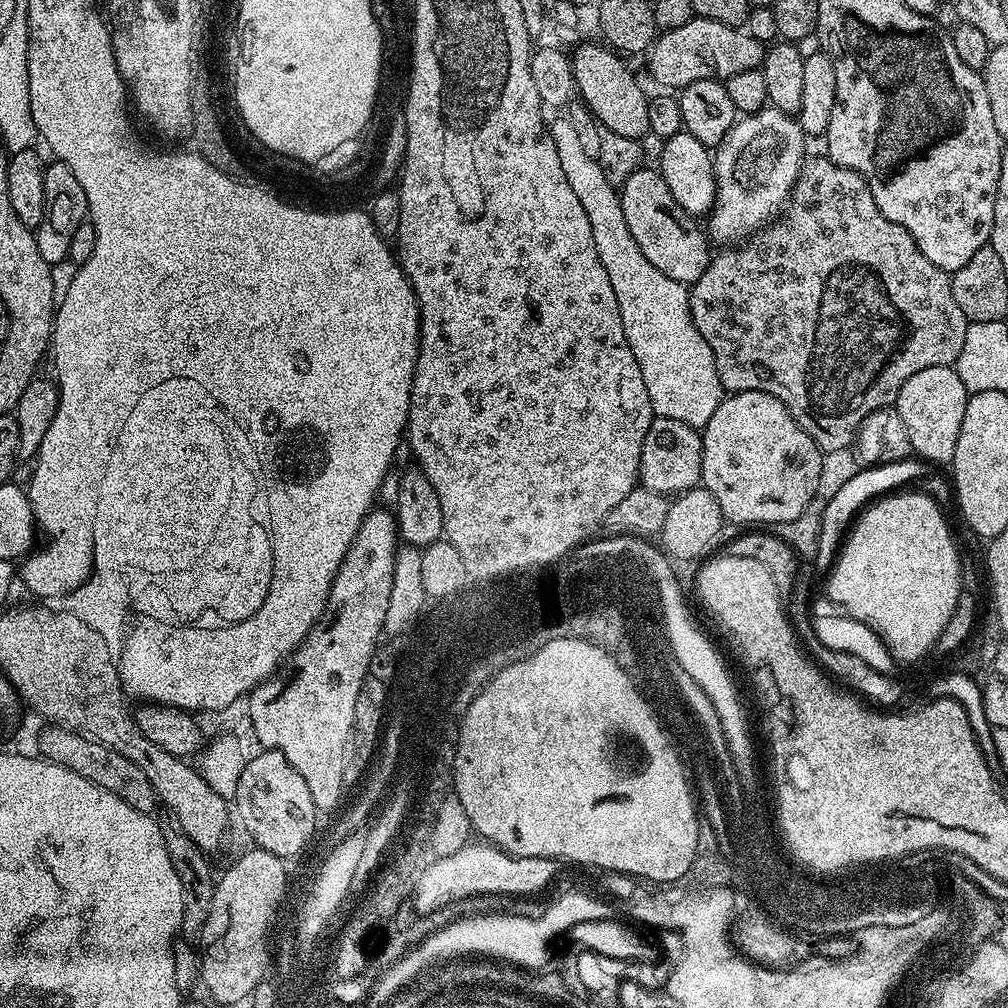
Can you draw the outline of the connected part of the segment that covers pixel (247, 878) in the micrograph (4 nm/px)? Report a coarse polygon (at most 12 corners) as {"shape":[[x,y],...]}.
{"shape":[[253,847],[219,873],[199,983],[235,1006],[266,967],[285,861]]}

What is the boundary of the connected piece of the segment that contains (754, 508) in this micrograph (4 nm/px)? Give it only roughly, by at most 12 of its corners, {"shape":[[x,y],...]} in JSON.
{"shape":[[725,395],[700,479],[725,521],[798,518],[822,453],[778,398]]}

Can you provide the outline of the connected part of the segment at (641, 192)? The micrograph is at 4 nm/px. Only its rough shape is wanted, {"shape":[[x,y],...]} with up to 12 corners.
{"shape":[[655,167],[618,188],[634,242],[666,278],[706,274],[709,237]]}

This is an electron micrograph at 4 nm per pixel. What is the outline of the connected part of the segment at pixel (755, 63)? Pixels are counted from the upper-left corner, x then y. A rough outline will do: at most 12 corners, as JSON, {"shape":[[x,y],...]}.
{"shape":[[693,15],[646,53],[664,90],[759,68],[765,45]]}

